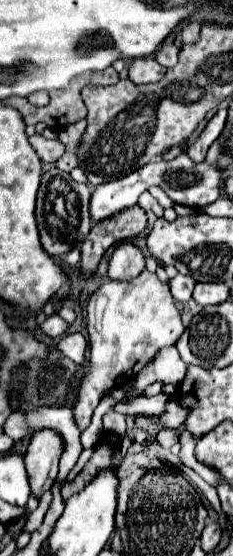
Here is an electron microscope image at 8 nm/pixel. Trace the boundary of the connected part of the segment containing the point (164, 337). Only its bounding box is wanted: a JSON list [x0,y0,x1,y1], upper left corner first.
[73,269,185,431]

